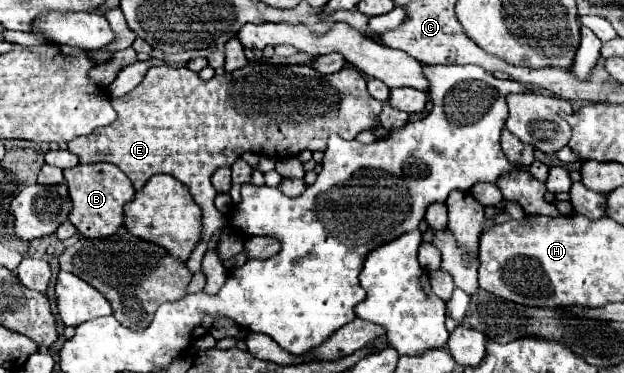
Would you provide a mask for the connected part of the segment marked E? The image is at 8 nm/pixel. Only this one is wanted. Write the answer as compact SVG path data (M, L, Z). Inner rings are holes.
M249 64L235 70L233 74L213 76L207 82L203 82L187 66L157 66L149 68L143 82L135 86L129 94L121 98L111 98L111 104L115 106L117 120L109 126L93 130L93 134L71 140L67 144L67 150L77 154L81 164L109 162L119 166L121 172L125 172L127 178L133 182L135 190L141 190L147 180L159 172L171 174L173 178L183 182L203 212L203 236L187 260L189 272L201 270L201 258L207 252L211 238L225 228L225 214L221 214L213 204L217 192L211 184L211 174L217 168L231 166L235 158L239 158L243 152L277 158L297 156L303 150L325 150L327 138L331 134L327 122L343 122L343 138L353 140L359 132L379 126L379 114L385 106L381 100L369 96L365 78L355 68L343 68L335 74L321 74L313 70L313 66L291 64Z

